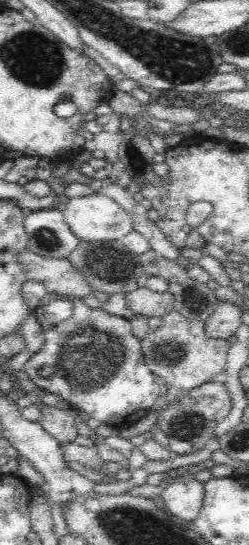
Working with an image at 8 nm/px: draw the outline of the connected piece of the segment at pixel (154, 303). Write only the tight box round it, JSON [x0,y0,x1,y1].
[124,287,175,317]

